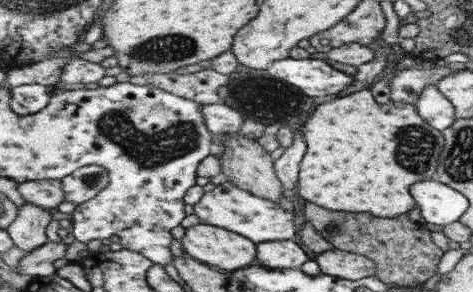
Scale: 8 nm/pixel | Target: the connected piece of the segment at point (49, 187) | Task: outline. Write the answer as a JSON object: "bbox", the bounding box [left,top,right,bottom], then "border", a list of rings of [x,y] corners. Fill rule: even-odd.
{"bbox":[19,179,66,209],"border":[[[44,179],[43,181],[26,181],[19,183],[20,193],[26,202],[47,209],[58,208],[66,200],[66,193],[61,179]]]}

